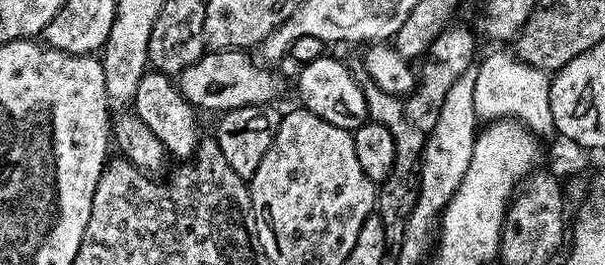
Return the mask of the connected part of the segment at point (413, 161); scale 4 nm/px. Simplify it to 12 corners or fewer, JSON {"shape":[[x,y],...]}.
{"shape":[[454,23],[428,47],[408,95],[365,86],[396,163],[376,189],[387,246],[416,207],[422,152],[452,83],[475,64],[473,31]]}

